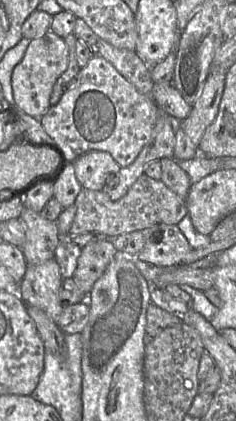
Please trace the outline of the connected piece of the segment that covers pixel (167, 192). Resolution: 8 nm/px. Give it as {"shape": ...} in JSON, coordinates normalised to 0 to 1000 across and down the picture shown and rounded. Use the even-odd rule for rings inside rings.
{"shape":[[[602,413],[500,475],[475,475],[441,451],[347,447],[314,487],[322,511],[297,542],[297,558],[364,551],[428,551],[462,563],[585,546],[614,546],[657,532],[699,530],[750,534],[792,511],[780,473],[716,449],[686,428],[648,425]]]}

